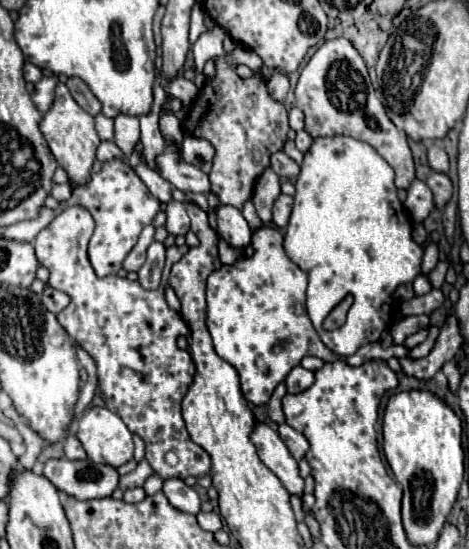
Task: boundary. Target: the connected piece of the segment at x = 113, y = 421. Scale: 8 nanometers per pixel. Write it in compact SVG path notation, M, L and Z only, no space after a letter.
M93 406L77 426L77 438L93 462L119 468L133 458L131 432L115 412Z

